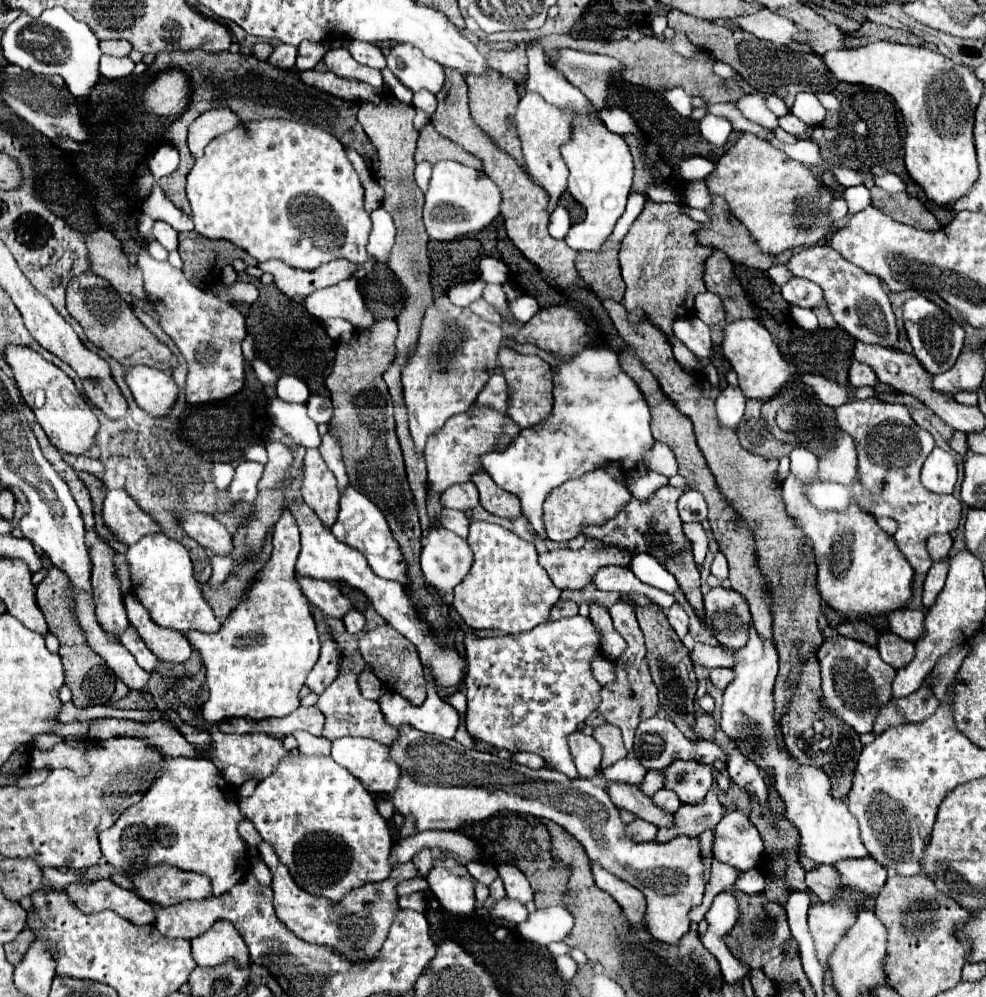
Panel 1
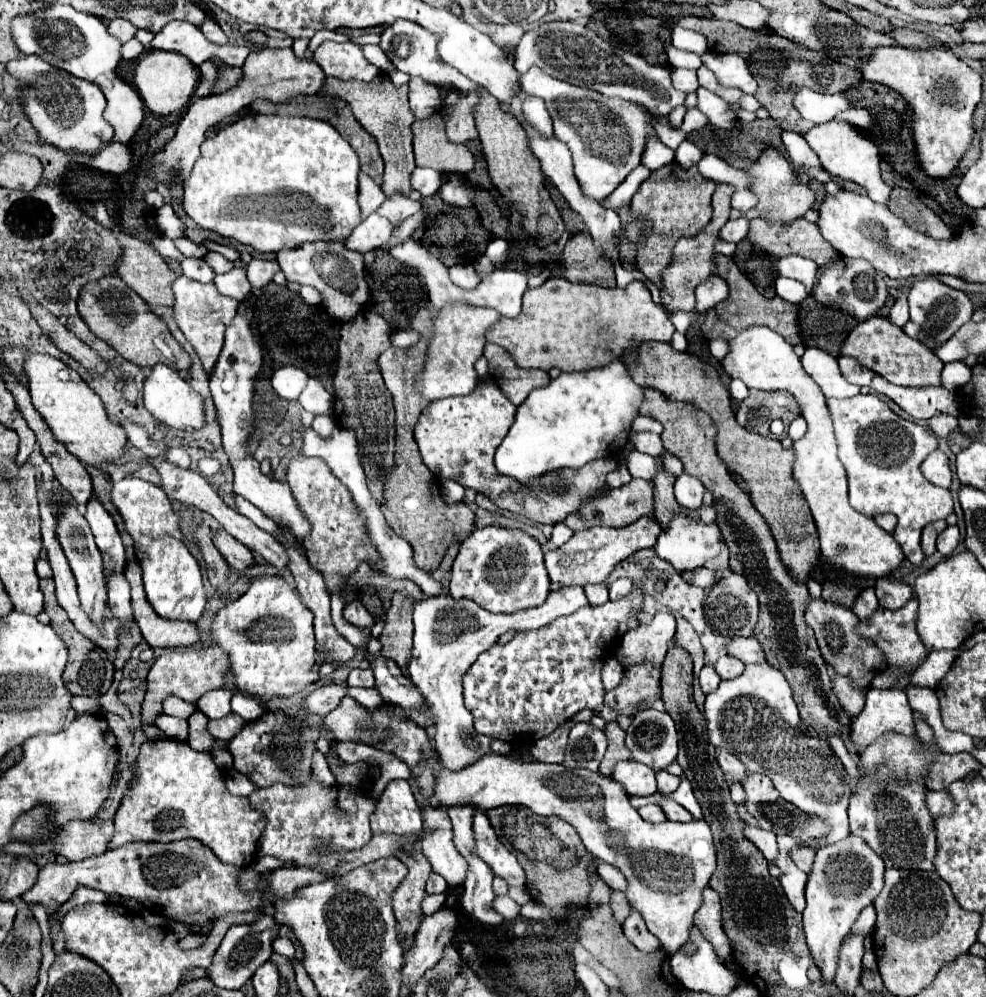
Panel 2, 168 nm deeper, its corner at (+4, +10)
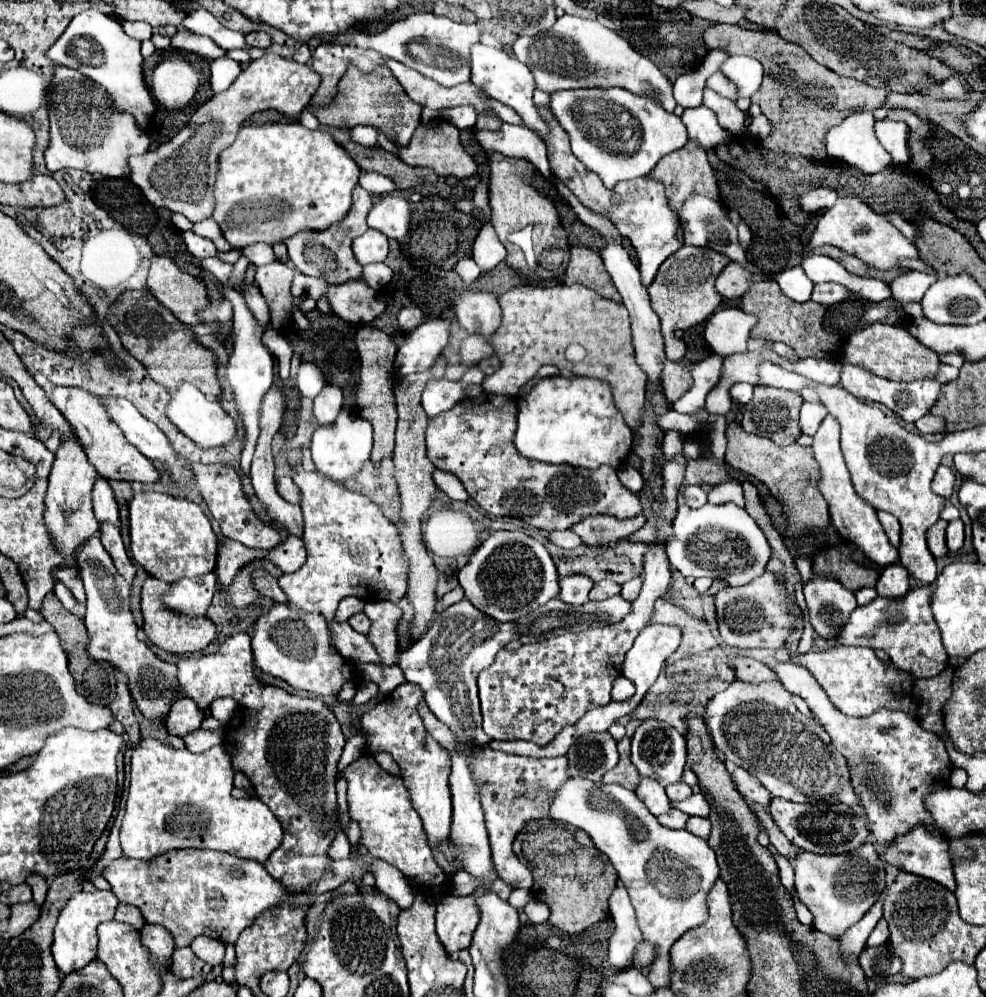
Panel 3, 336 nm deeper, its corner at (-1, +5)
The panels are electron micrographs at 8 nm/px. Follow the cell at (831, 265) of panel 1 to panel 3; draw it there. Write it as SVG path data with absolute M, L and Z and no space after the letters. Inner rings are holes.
M827 282L827 284L815 284L813 288L813 296L811 300L817 302L817 304L823 304L823 306L831 306L831 304L837 304L837 302L843 302L851 298L851 290L843 284L837 284L837 282Z

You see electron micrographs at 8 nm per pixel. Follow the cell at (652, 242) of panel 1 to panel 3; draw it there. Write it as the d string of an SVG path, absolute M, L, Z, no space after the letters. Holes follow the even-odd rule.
M687 142L683 148L667 154L665 158L661 158L661 162L649 172L649 178L655 178L657 182L663 182L665 186L665 194L669 200L671 210L675 210L679 214L683 202L691 196L691 194L707 194L709 198L715 198L719 202L719 184L717 178L713 174L713 168L709 166L707 154L705 150L697 144L697 142Z

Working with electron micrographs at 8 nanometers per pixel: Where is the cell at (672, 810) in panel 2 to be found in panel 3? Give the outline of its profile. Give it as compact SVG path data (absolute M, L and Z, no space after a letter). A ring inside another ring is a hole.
M689 816L687 820L687 826L685 826L689 832L701 836L701 838L709 838L709 830L711 830L711 824L707 818L699 818L699 816Z

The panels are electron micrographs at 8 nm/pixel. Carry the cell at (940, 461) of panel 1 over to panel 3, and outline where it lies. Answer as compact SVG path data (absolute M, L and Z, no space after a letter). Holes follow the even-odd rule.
M941 464L941 466L937 468L937 472L935 472L933 482L931 482L933 492L939 494L939 496L949 498L949 496L953 494L953 486L955 486L955 474L953 474L953 470Z

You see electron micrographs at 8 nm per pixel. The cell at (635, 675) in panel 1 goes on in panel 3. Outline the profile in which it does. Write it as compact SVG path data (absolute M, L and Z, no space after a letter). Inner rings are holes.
M631 578L629 582L625 582L621 586L621 596L625 600L635 600L637 594L639 594L639 590L641 590L641 578Z

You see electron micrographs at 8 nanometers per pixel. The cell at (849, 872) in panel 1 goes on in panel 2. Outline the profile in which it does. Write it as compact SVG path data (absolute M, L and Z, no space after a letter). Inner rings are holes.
M850 835L838 843L816 849L814 865L812 865L812 871L806 881L806 909L802 915L804 915L806 941L808 941L808 947L814 955L816 965L822 969L824 981L834 981L838 949L840 949L844 937L850 933L854 921L858 919L858 913L878 897L878 893L882 891L882 885L884 885L884 861L860 837Z

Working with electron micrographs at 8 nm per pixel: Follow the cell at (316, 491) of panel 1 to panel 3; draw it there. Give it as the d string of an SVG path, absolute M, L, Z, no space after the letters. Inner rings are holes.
M297 470L293 482L301 492L307 562L297 572L283 574L279 580L279 588L287 594L289 604L301 610L317 610L331 624L337 604L347 596L401 600L407 588L407 564L403 562L397 526L383 516L379 506L319 472Z

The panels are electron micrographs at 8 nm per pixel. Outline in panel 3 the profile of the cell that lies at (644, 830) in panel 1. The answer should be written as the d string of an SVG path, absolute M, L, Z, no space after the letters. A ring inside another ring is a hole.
M675 808L667 810L667 814L657 816L657 820L659 820L665 828L685 828L687 818L689 818L687 814L683 814L681 810L675 810Z

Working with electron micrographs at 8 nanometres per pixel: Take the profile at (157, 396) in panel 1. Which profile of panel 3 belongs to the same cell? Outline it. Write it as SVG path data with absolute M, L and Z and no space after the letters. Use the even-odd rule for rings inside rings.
M183 382L175 390L171 390L171 400L167 404L167 418L173 426L177 426L187 438L191 438L201 448L215 448L223 446L233 440L235 436L235 422L225 414L219 402L203 392L199 392L189 382Z

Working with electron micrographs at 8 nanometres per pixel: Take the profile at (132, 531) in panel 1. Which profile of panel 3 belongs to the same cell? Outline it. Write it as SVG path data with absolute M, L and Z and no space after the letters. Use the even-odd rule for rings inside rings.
M141 490L129 502L131 554L155 578L175 582L179 578L203 576L215 570L217 536L203 510L185 498Z

